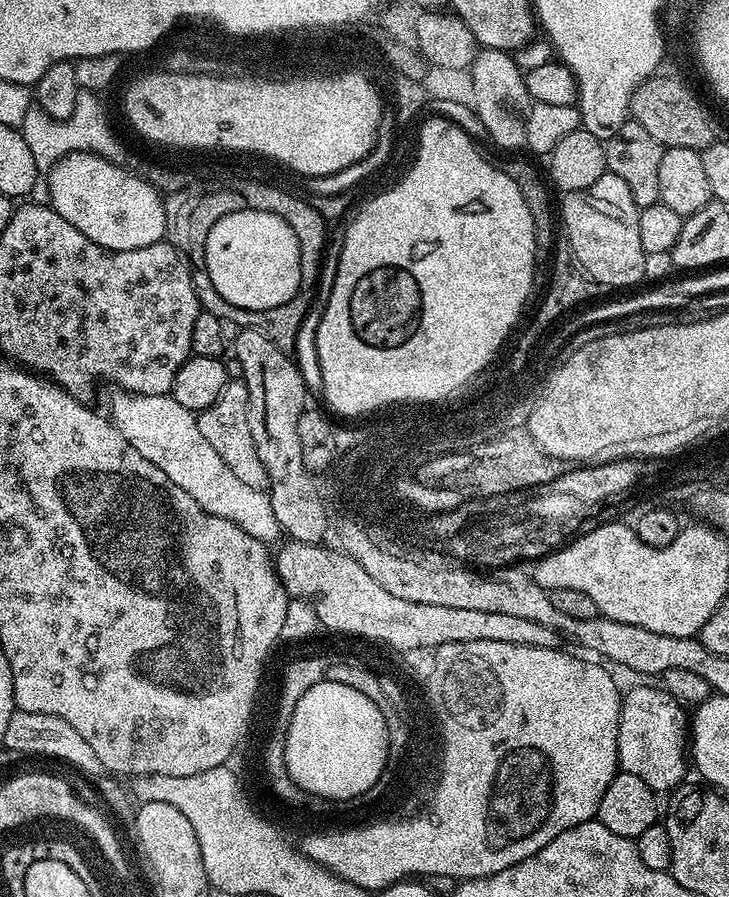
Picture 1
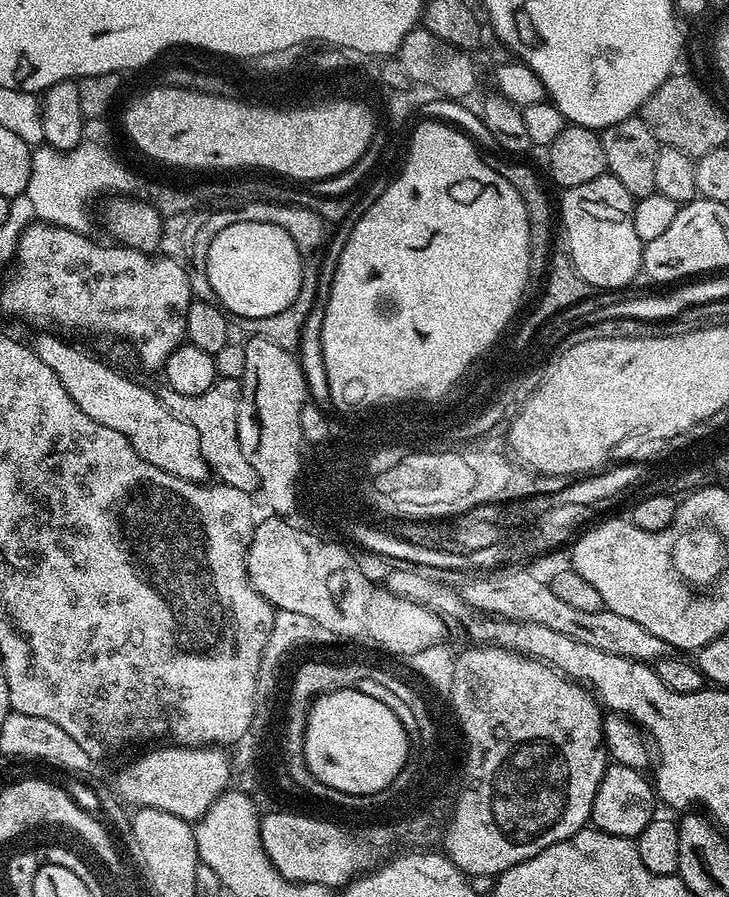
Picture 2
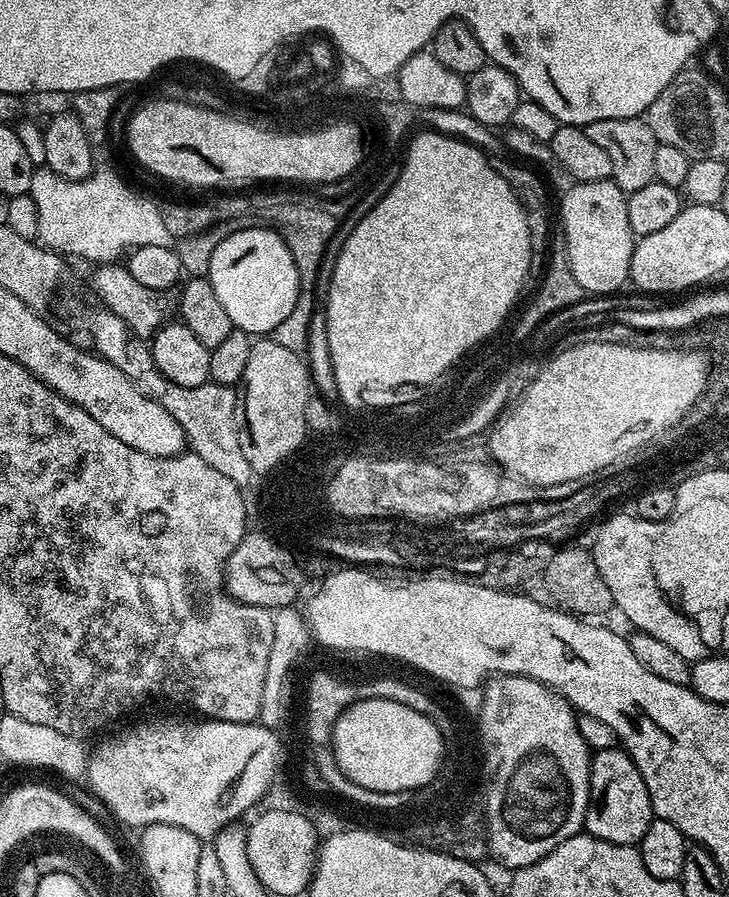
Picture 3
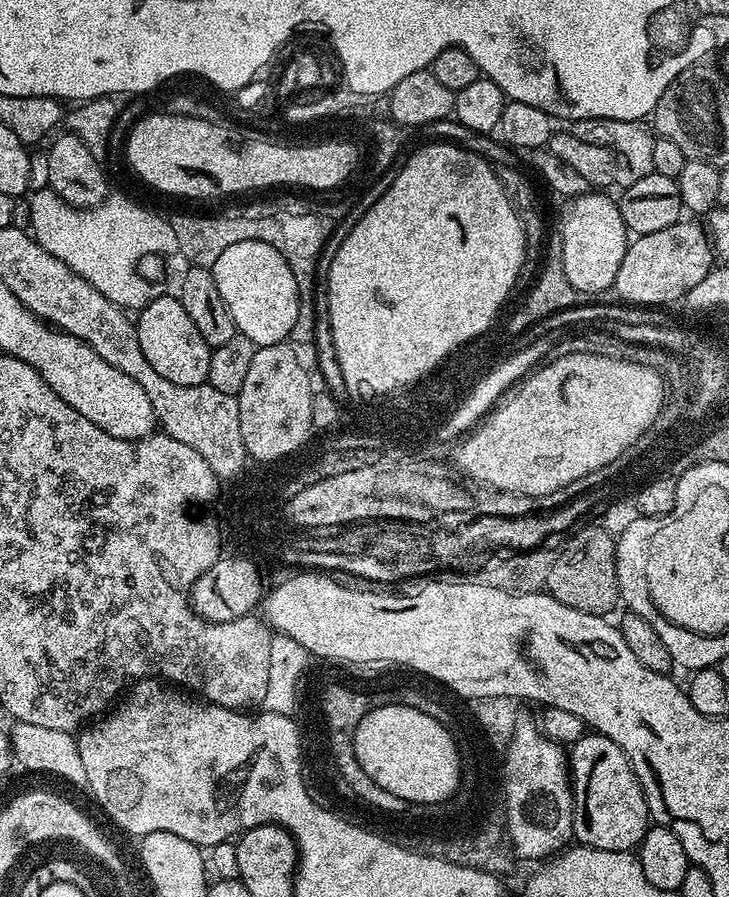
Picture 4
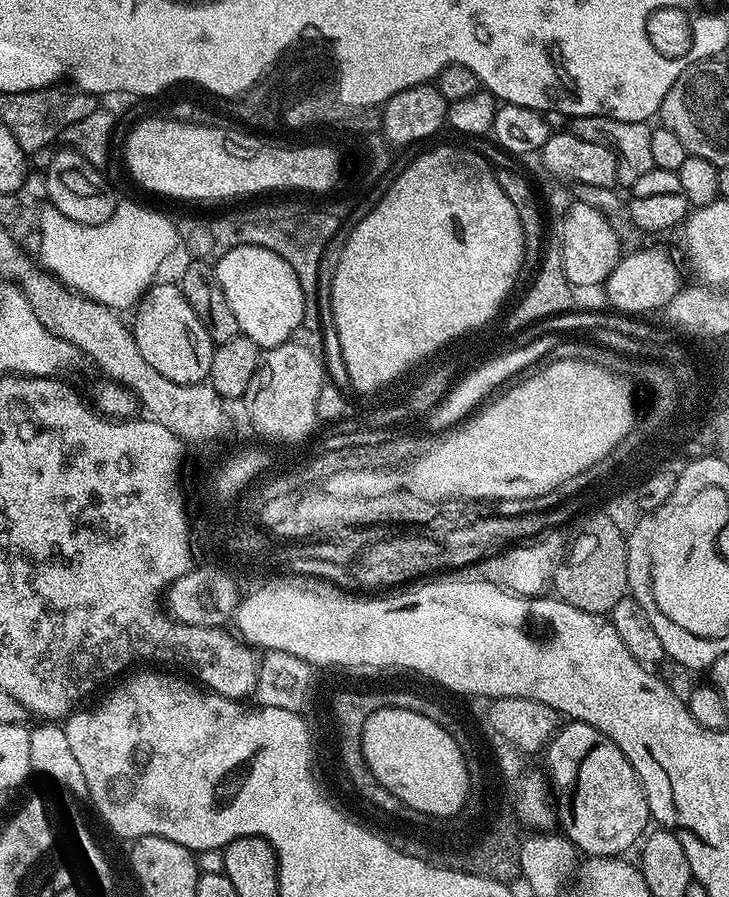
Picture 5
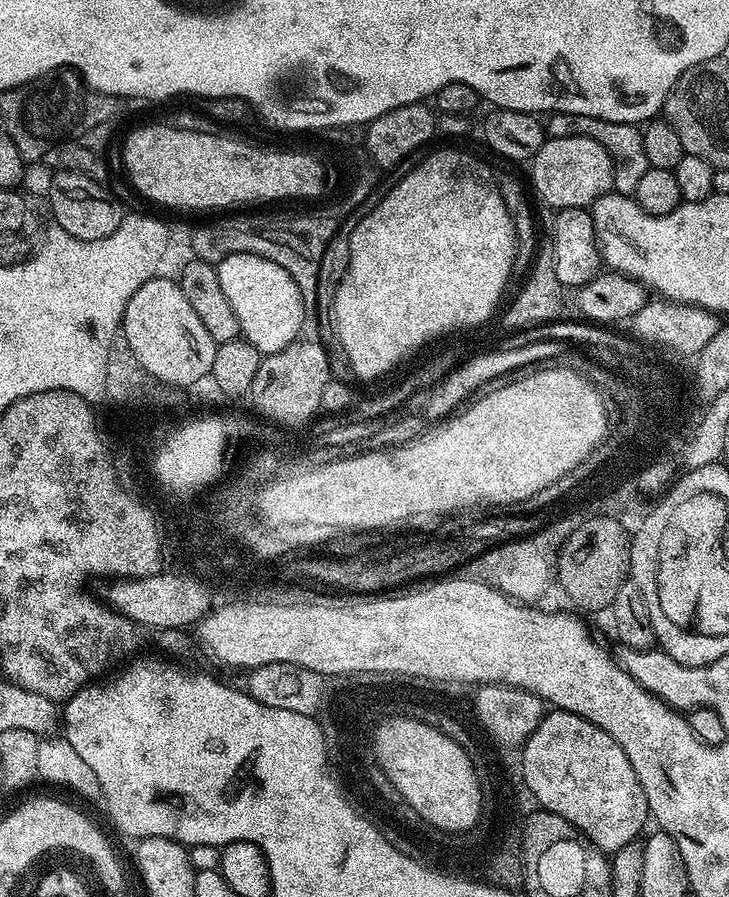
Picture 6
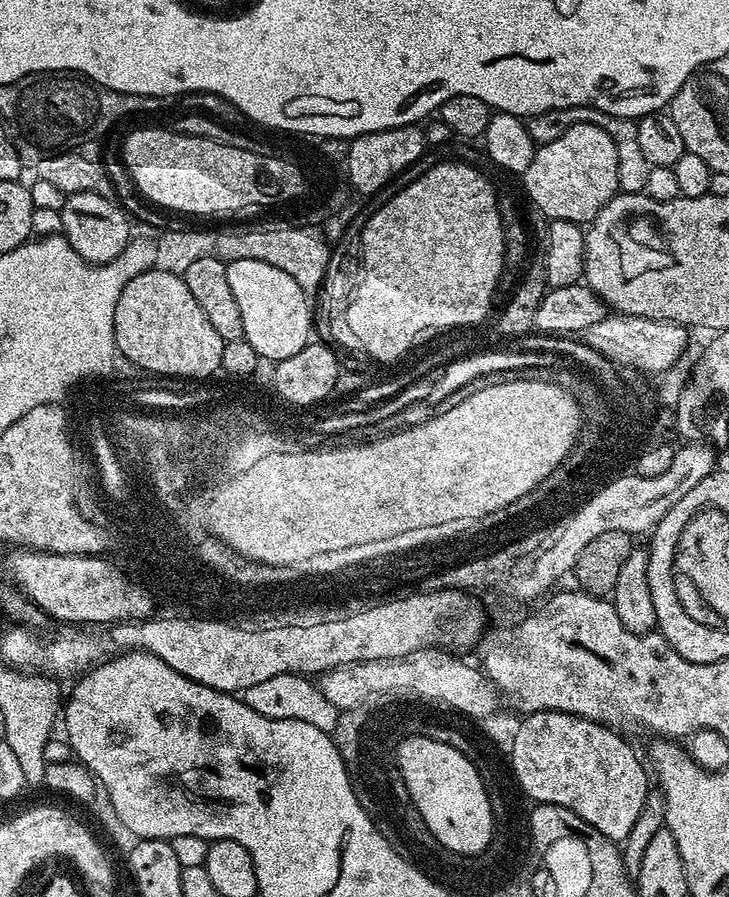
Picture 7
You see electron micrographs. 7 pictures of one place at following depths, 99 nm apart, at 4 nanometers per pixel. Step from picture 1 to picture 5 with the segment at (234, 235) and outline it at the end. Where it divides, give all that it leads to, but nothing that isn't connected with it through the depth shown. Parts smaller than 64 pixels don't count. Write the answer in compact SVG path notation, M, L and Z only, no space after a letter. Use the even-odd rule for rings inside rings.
M242 245L215 261L214 267L218 282L222 286L222 294L226 294L226 302L230 302L234 318L238 318L241 333L249 336L259 348L263 350L289 343L301 331L304 295L298 282L298 274L291 269L285 258L280 257L274 250L263 249L262 246Z

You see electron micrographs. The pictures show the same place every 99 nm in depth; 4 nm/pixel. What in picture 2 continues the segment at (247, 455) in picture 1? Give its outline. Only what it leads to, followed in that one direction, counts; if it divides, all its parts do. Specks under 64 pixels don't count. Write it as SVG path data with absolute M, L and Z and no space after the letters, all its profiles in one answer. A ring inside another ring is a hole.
M217 379L216 383L206 390L206 394L178 394L173 388L161 387L158 395L163 404L174 415L190 422L194 430L198 430L198 442L202 446L202 454L206 458L211 473L221 484L228 484L234 490L252 494L259 489L260 479L246 462L246 454L242 454L242 446L238 442L238 402L240 401L240 381Z

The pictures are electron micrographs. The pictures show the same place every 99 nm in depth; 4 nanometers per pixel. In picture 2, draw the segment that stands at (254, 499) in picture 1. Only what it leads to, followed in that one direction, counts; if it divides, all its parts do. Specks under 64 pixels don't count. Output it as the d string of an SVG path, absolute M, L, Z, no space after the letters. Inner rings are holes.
M40 336L34 341L38 358L58 374L58 382L66 386L66 394L78 402L85 414L90 414L94 422L102 422L102 426L110 426L110 430L118 430L158 470L166 470L166 474L174 474L183 480L204 482L209 479L210 469L202 454L202 446L198 442L198 430L190 426L182 418L178 418L166 407L155 391L143 388L136 380L115 372L108 364L87 356L80 348L59 340L56 336Z

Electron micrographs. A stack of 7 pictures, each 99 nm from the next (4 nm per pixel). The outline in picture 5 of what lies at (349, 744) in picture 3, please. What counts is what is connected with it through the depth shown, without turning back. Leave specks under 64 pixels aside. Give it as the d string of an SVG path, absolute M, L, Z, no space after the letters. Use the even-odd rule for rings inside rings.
M384 708L366 718L361 734L362 754L369 764L377 782L386 788L395 798L422 814L453 818L460 815L470 795L468 764L458 742L451 737L448 728L408 709Z

